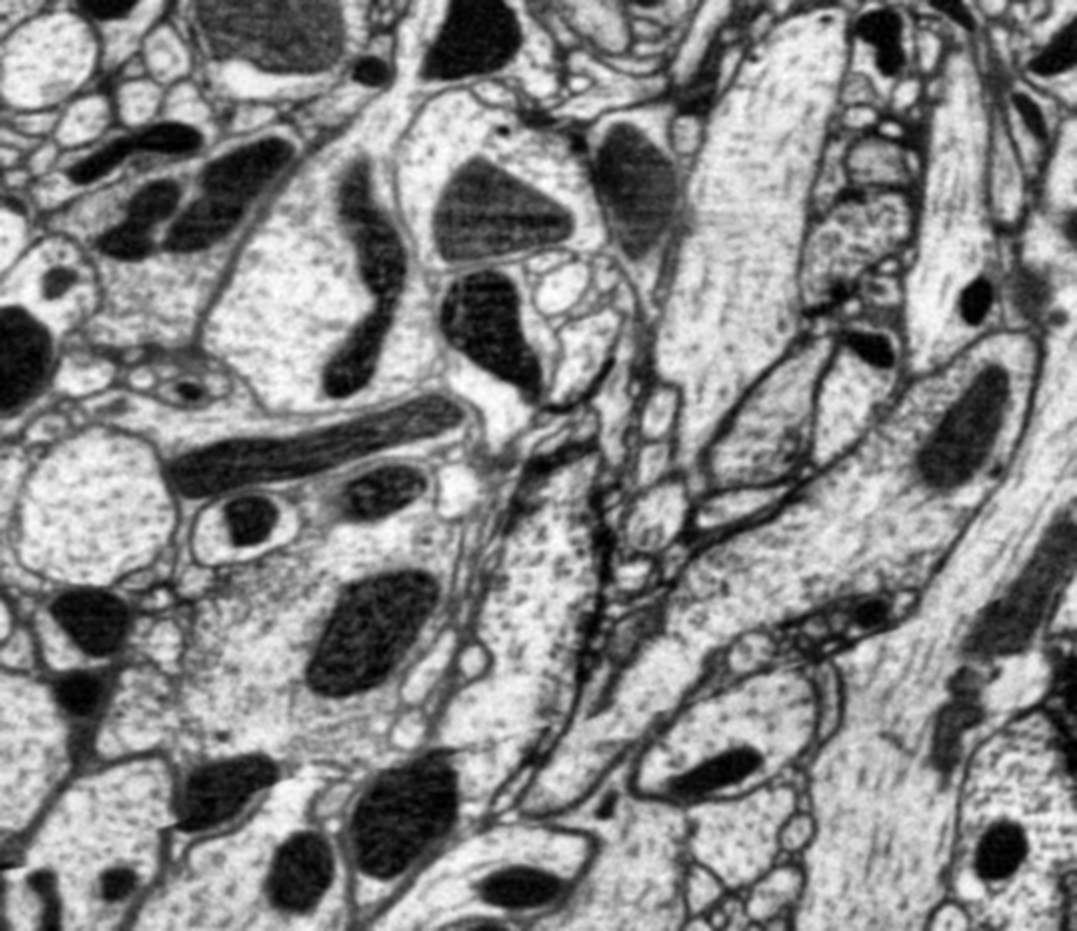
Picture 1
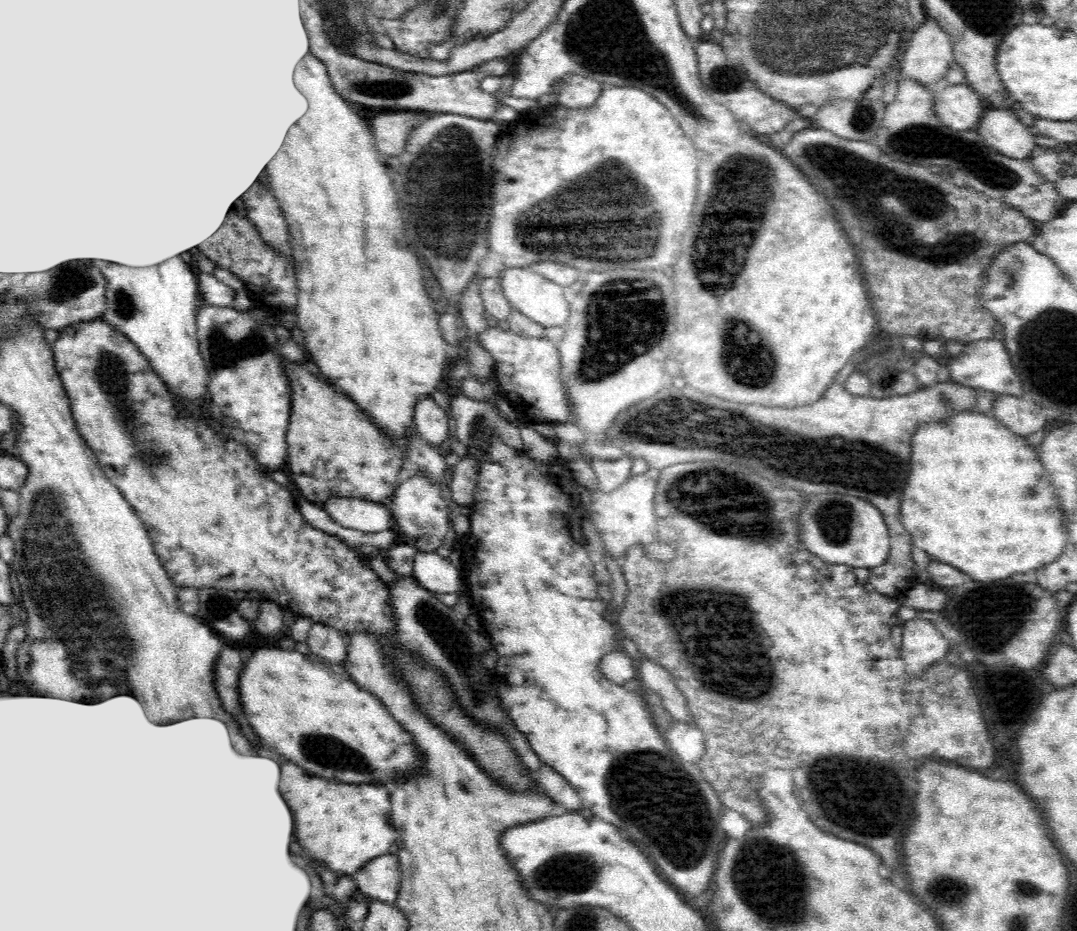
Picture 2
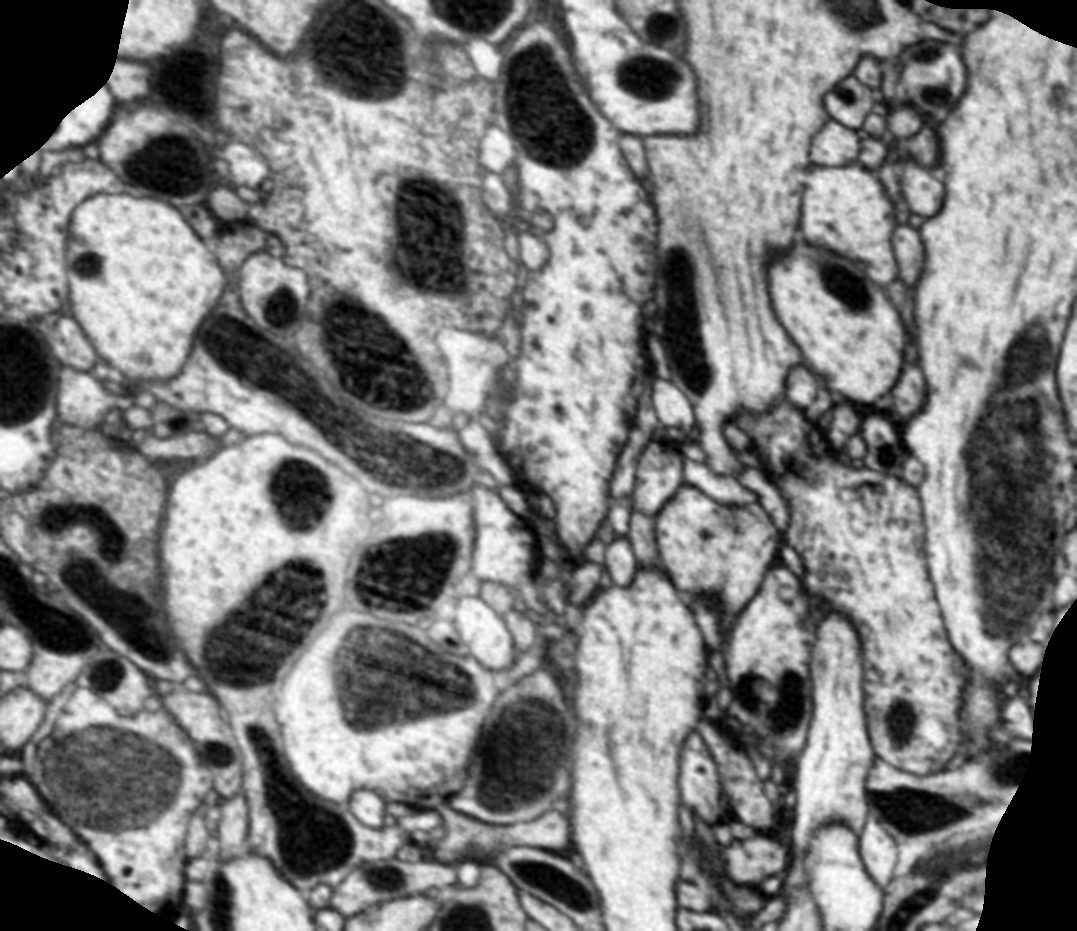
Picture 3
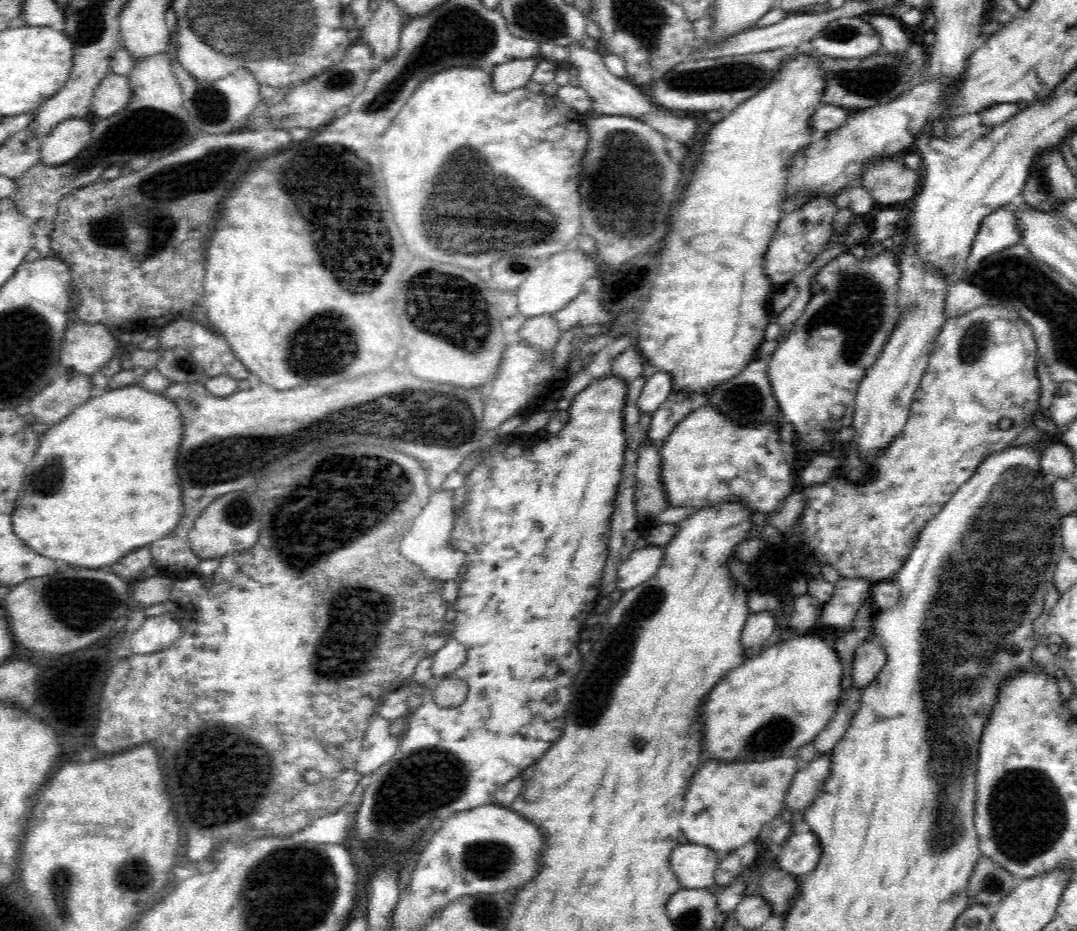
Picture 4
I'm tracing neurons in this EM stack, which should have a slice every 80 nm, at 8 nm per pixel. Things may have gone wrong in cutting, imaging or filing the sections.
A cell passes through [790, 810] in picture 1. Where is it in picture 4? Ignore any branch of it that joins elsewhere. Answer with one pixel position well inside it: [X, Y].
[728, 803]

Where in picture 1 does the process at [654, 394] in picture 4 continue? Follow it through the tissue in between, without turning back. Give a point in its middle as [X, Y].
[655, 418]

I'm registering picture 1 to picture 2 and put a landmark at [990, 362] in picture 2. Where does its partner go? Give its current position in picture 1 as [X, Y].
[73, 364]

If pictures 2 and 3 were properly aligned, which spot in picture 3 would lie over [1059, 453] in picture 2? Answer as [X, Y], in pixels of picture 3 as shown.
[50, 286]

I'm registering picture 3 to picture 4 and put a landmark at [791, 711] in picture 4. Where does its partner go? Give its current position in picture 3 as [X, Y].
[864, 330]

